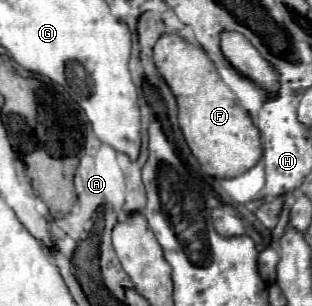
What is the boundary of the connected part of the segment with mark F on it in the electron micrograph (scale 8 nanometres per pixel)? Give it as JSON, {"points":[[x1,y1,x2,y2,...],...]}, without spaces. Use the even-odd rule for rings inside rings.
{"points":[[162,34,154,44,154,64,176,96,180,128,202,172,214,178,234,178,256,166,262,156,260,130,238,104,234,92,222,82,208,54,178,34]]}

